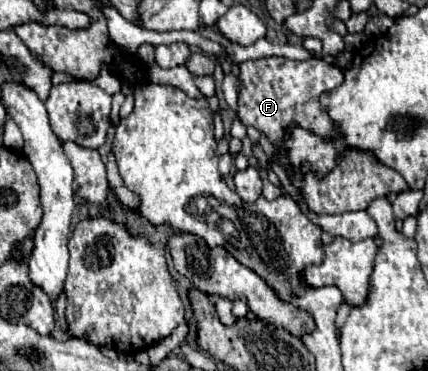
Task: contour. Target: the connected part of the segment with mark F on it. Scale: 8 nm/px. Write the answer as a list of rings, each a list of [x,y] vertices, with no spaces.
[[[275,56],[259,58],[259,60],[247,60],[247,62],[239,64],[239,68],[241,68],[241,82],[243,82],[241,92],[239,92],[239,118],[243,120],[245,126],[253,126],[253,128],[265,132],[273,144],[279,144],[287,136],[287,128],[293,124],[303,126],[303,128],[307,128],[307,130],[311,130],[323,138],[333,136],[333,122],[327,116],[327,112],[321,108],[319,94],[343,84],[343,70],[341,68],[327,64],[319,58],[297,62],[297,60],[275,58]]]

